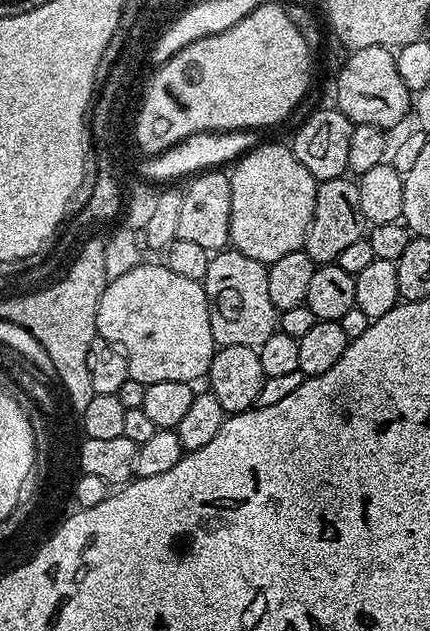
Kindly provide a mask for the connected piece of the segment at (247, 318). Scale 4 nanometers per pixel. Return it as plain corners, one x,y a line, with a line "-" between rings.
233,250
213,253
208,274
202,279
202,287
210,303
210,325
215,345
260,347
278,328
279,311
272,306
268,295
267,265

